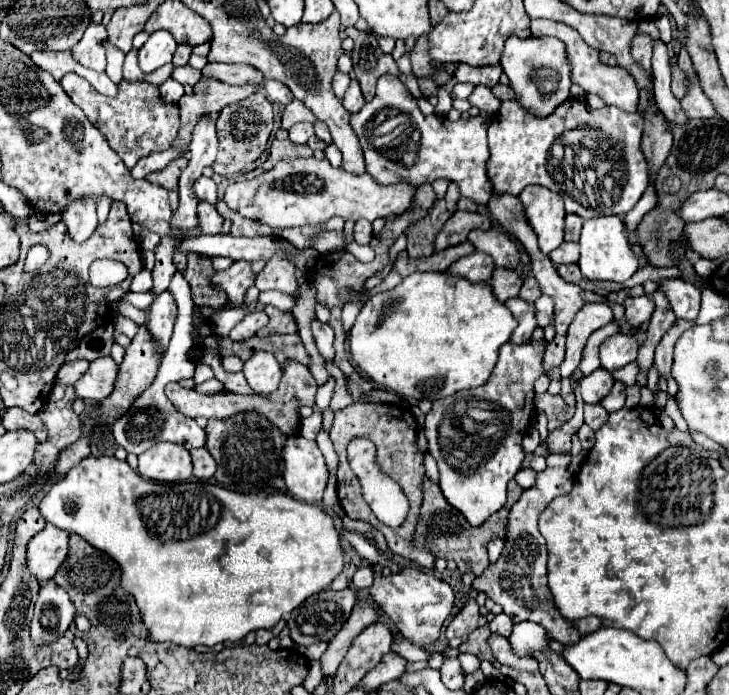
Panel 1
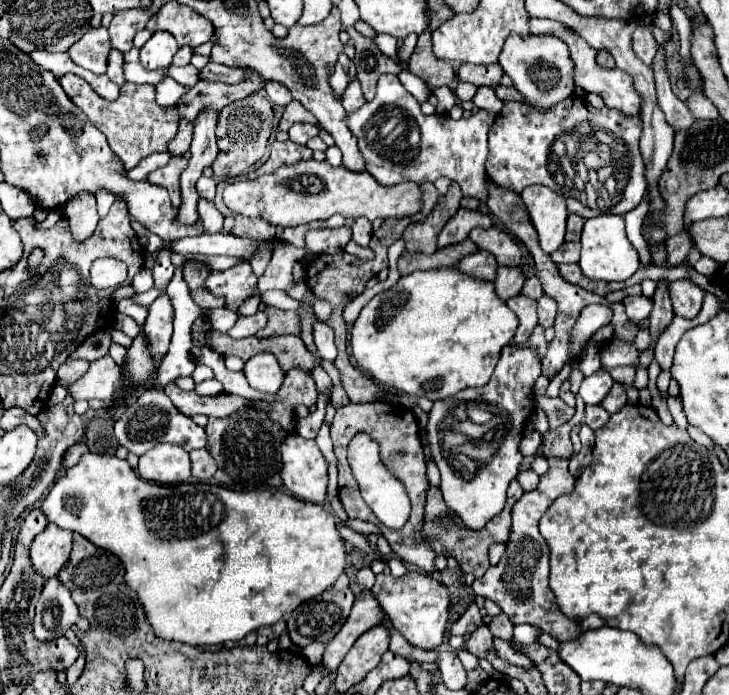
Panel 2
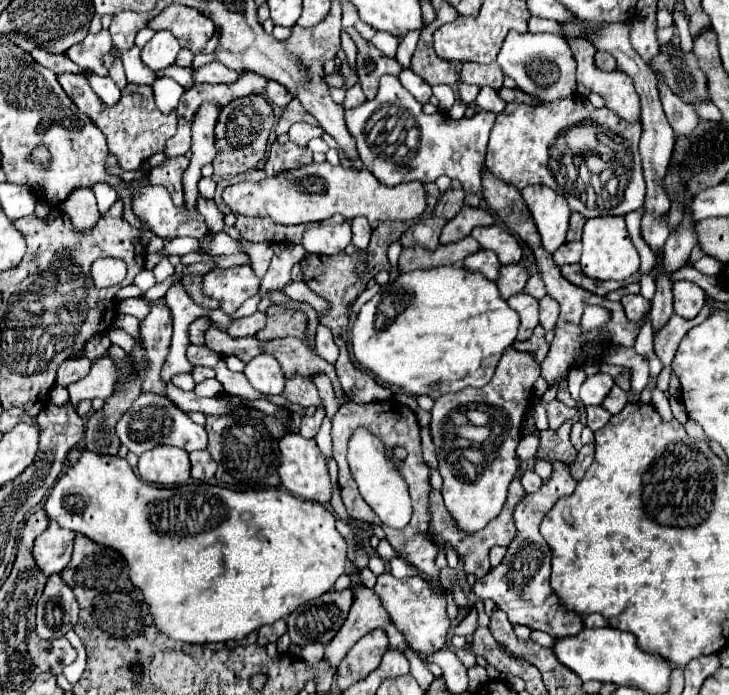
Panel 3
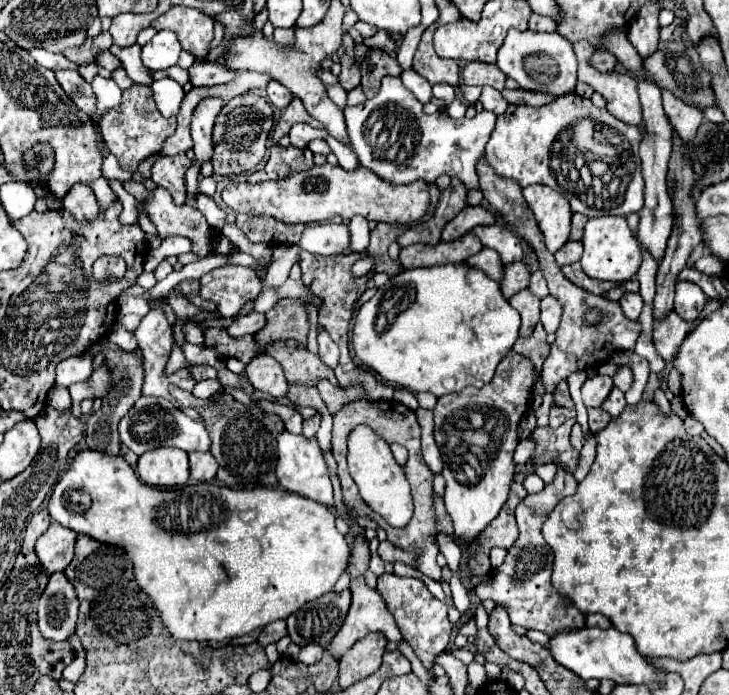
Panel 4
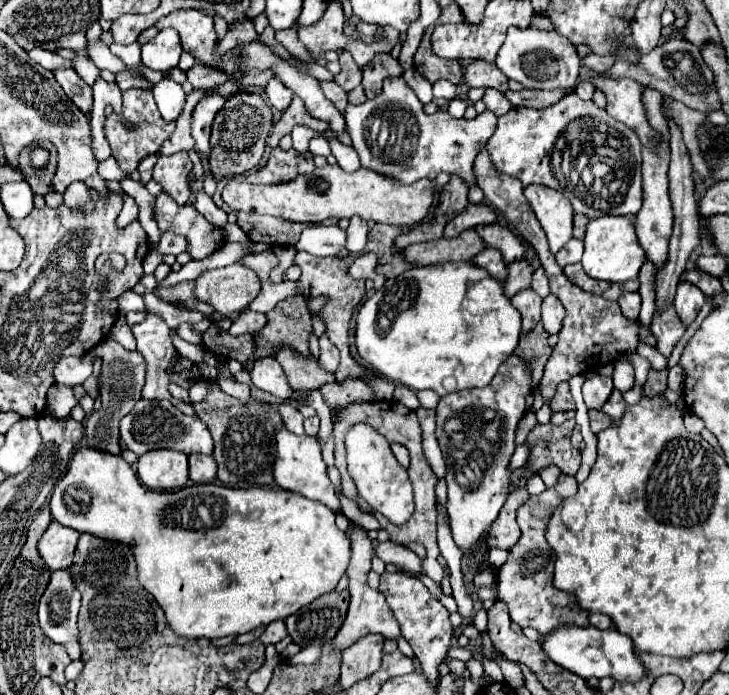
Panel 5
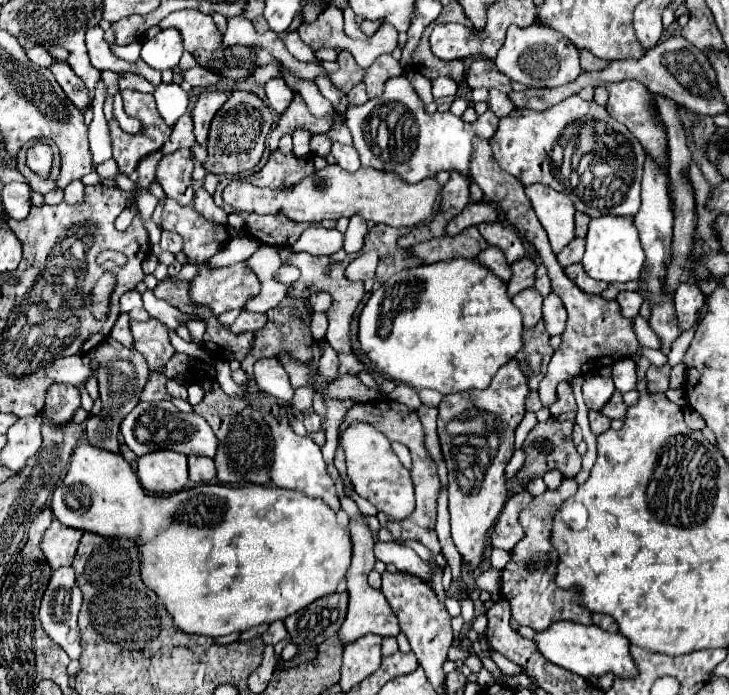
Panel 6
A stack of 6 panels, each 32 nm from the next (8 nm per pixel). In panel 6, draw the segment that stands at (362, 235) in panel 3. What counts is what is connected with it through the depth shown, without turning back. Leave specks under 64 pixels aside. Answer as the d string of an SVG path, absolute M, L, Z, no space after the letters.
M352 216L350 218L350 226L348 226L346 234L344 234L344 244L342 244L344 252L346 254L354 254L356 252L358 254L362 250L362 246L364 246L366 232L368 232L366 220L360 218L360 216Z

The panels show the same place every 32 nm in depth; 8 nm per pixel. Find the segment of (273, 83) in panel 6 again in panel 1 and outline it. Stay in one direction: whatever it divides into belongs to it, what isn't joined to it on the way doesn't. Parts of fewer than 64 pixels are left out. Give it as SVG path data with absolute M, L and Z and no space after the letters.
M266 80L264 82L264 90L266 90L266 96L268 96L268 100L272 104L284 104L286 106L286 104L290 104L294 100L294 96L288 90L288 86L280 84L276 80Z

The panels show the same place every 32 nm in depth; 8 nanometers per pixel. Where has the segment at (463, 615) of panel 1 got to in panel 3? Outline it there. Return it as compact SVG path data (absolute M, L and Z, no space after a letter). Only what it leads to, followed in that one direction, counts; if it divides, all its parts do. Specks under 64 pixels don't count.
M473 606L470 608L468 616L466 616L466 618L464 618L464 620L454 628L454 634L460 636L472 635L478 628L477 619L478 613L476 608Z

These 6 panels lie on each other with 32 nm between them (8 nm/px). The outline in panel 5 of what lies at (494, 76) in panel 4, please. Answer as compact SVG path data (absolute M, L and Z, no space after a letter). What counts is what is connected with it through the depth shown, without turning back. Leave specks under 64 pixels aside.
M472 60L464 70L464 82L470 88L496 88L500 92L508 90L508 78L498 70L496 64L484 60Z

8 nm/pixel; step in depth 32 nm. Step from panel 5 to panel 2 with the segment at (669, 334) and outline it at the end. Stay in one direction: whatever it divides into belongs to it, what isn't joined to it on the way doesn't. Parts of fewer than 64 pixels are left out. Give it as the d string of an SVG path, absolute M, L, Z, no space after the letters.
M674 318L666 330L658 336L656 340L656 346L654 346L654 356L656 360L660 362L662 370L670 370L672 366L672 356L674 356L674 350L676 350L676 344L680 342L682 334L692 328L692 326L698 326L706 322L706 318L694 318L694 320L686 320L686 318Z

